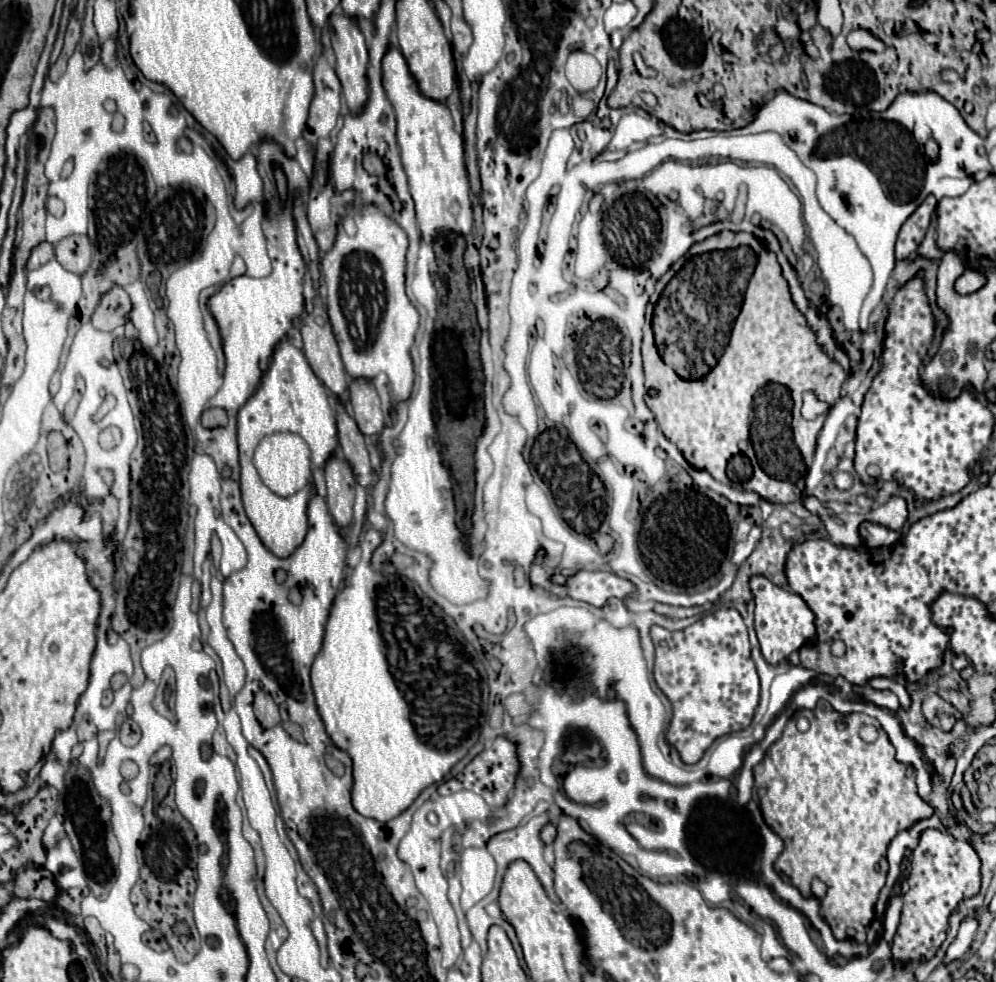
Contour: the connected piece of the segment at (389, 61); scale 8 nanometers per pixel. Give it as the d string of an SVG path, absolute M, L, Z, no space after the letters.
M390 43L382 59L382 85L396 111L396 137L402 151L402 165L408 175L412 199L416 203L418 229L432 243L438 233L456 231L468 235L472 231L470 183L464 165L462 137L454 127L452 113L446 103L424 97L402 51Z

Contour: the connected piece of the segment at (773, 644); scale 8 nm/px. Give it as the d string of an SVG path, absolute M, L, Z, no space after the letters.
M762 575L750 577L750 589L754 595L754 603L756 603L754 627L756 627L760 651L768 663L776 665L776 663L788 659L788 655L792 651L798 651L802 647L802 643L814 641L814 635L816 635L814 613L810 611L810 607L806 605L806 601L800 595L774 585L770 579L766 579Z

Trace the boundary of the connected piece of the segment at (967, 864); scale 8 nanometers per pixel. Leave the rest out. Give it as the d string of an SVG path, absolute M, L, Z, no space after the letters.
M926 829L910 860L910 891L904 895L902 919L892 943L892 959L908 965L934 957L946 939L948 917L962 899L978 895L980 881L980 859L968 841L956 839L950 833Z

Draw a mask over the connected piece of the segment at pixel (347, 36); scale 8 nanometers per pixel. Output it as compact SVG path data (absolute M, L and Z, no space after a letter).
M344 13L330 15L332 27L332 49L336 55L336 75L342 83L342 91L350 111L366 103L366 63L368 49L364 33L354 17Z

